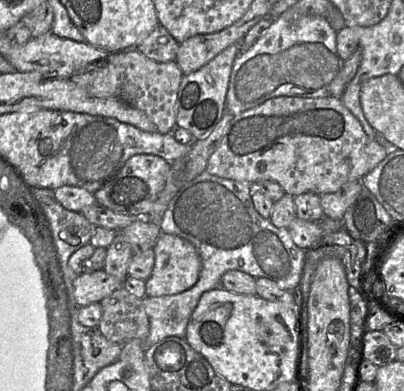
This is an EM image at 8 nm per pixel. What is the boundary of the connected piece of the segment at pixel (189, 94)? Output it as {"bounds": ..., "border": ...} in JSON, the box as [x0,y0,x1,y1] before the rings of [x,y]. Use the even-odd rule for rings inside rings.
{"bounds":[176,42,241,140],"border":[[[241,42],[234,43],[199,70],[183,74],[176,102],[176,126],[189,131],[194,140],[207,136],[221,120],[226,108],[232,66],[240,48]]]}

